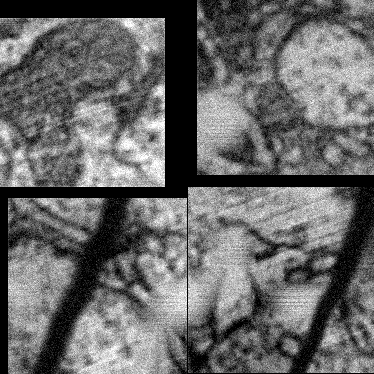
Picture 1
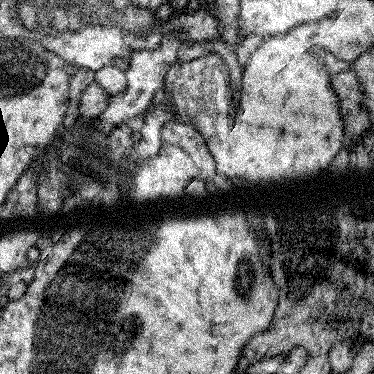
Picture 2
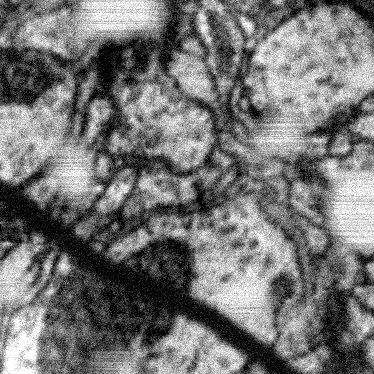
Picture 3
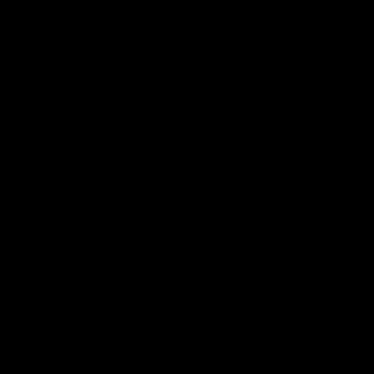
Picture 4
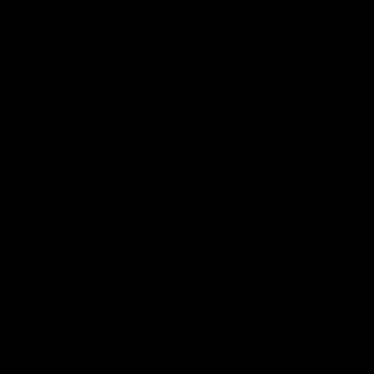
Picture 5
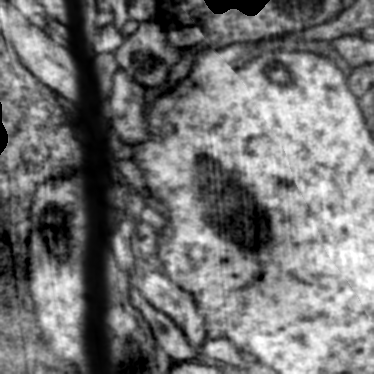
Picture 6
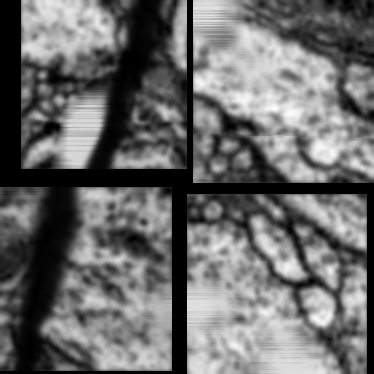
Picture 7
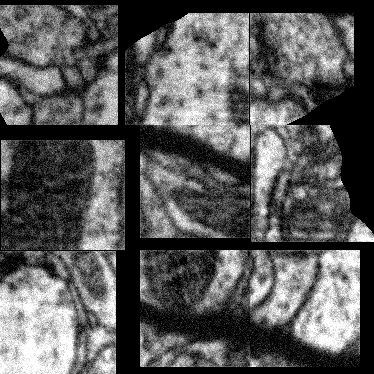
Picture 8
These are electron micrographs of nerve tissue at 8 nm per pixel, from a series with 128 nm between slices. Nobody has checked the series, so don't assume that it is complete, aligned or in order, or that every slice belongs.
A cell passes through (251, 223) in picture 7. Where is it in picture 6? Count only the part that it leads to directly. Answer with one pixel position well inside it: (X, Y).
(159, 291)

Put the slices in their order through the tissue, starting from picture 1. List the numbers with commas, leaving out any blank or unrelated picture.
1, 2, 3, 8, 6, 7

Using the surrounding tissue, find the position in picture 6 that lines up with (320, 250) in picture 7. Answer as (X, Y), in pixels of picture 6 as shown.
(165, 329)

